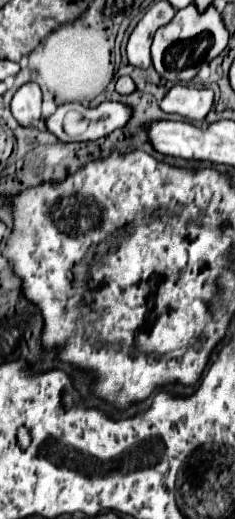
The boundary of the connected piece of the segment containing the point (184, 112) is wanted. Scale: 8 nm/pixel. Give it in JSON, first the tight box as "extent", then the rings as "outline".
{"extent":[161,84,213,120],"outline":[[[175,84],[161,100],[161,108],[165,112],[179,114],[187,120],[205,120],[205,116],[213,108],[213,90],[199,90],[187,84]]]}

